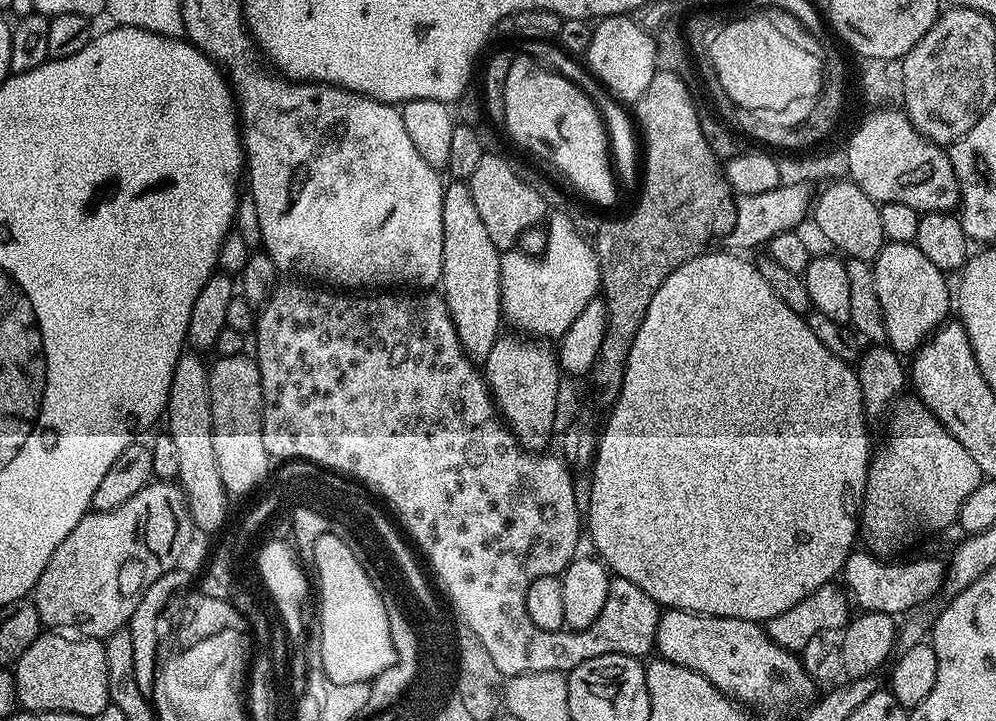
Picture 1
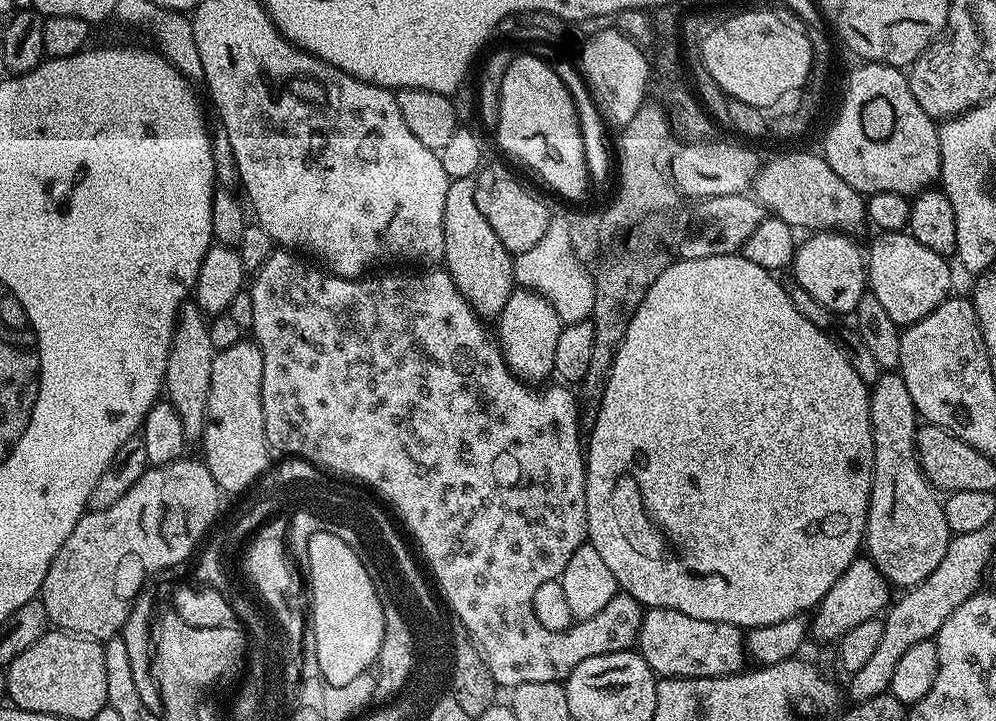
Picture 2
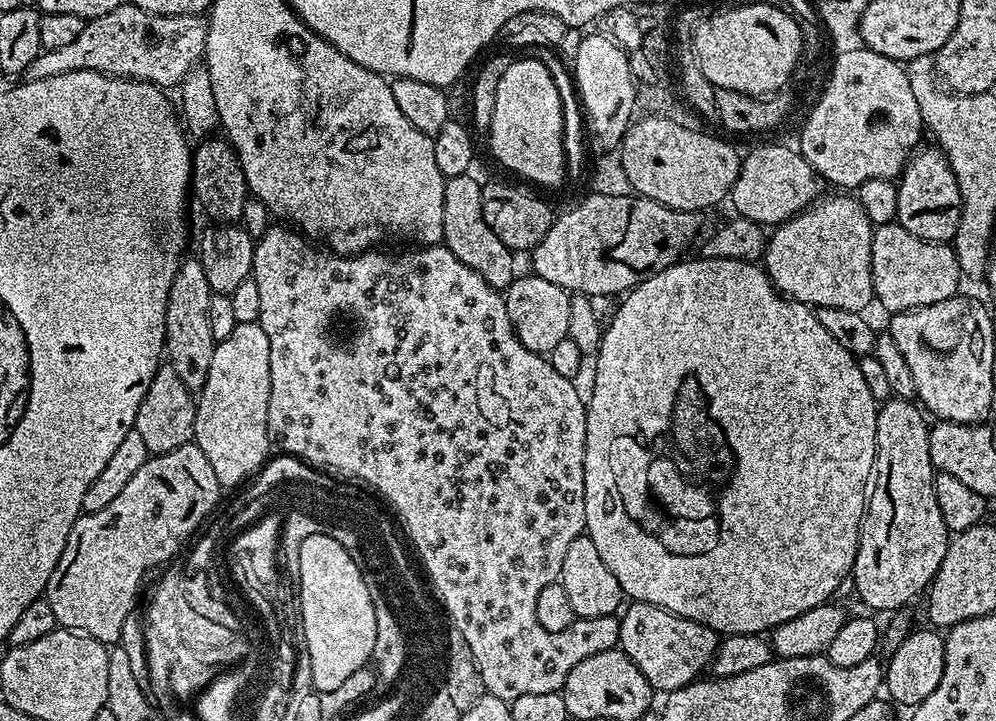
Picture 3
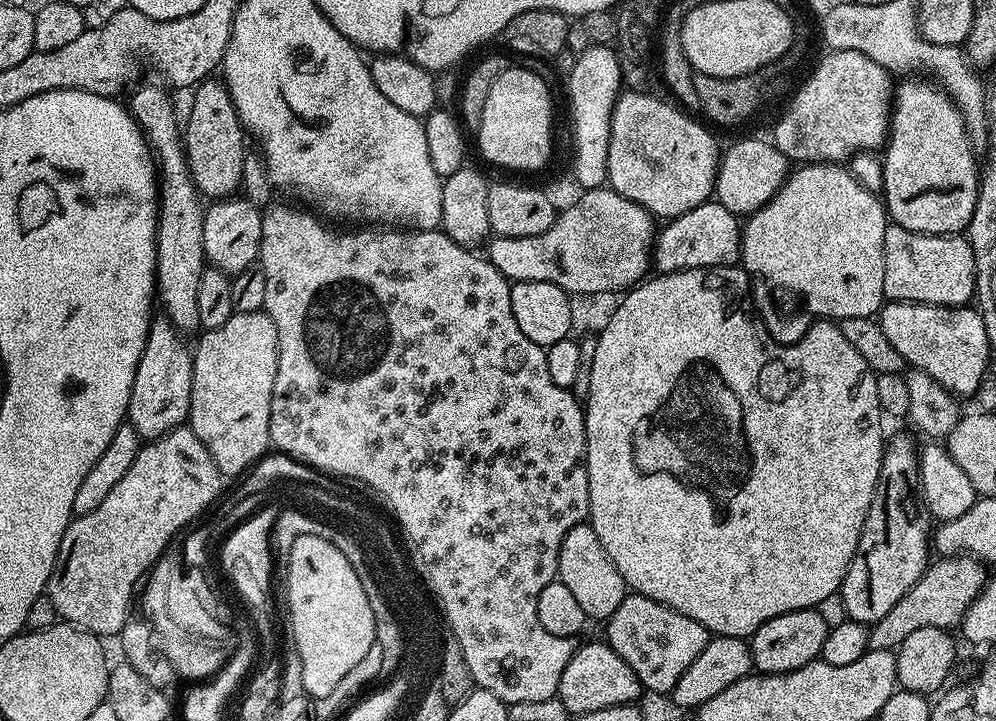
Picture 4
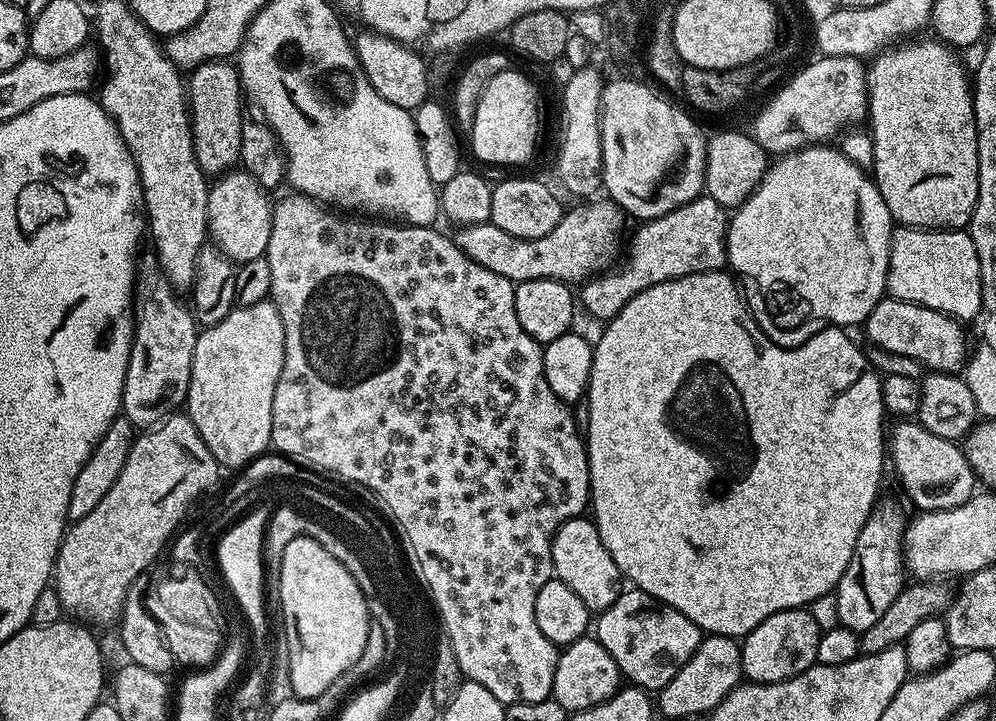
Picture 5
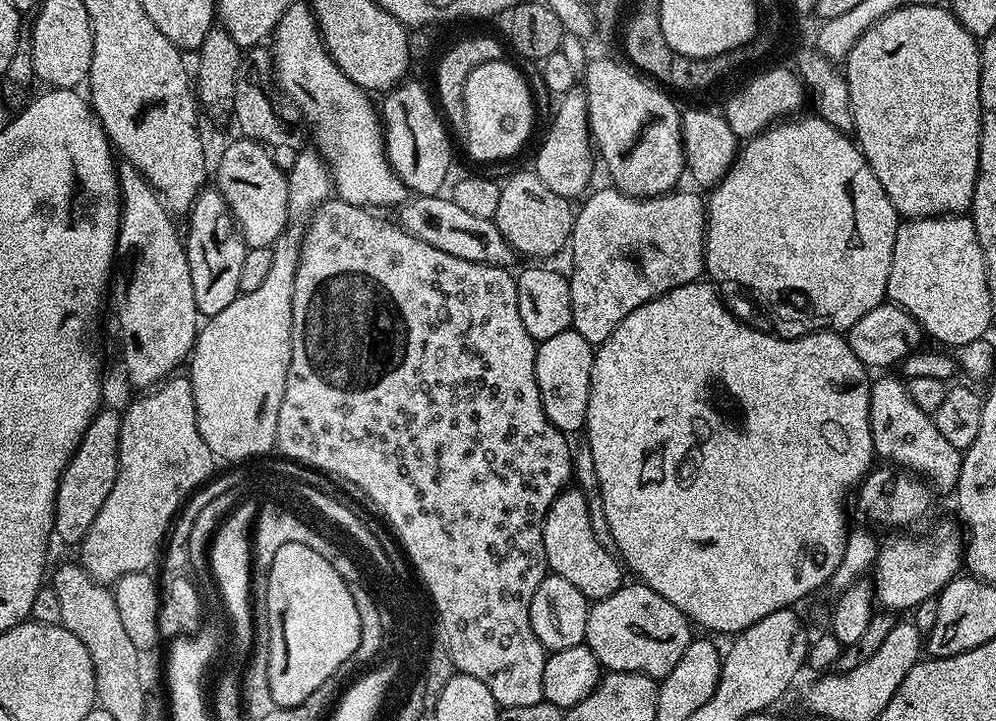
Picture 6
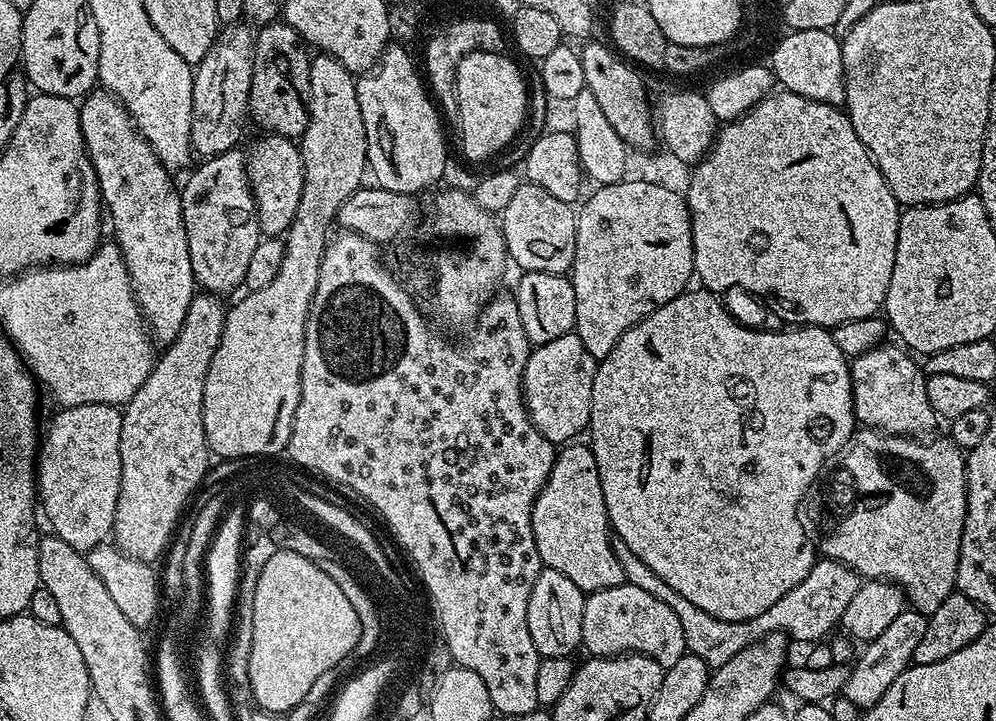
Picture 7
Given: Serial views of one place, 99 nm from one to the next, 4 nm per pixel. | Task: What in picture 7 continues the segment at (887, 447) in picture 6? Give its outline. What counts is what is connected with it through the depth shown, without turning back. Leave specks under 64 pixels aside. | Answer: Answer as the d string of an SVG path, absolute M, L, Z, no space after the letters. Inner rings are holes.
M877 346L851 361L852 401L863 427L889 432L891 436L923 437L938 424L936 411L926 398L926 373L903 347Z

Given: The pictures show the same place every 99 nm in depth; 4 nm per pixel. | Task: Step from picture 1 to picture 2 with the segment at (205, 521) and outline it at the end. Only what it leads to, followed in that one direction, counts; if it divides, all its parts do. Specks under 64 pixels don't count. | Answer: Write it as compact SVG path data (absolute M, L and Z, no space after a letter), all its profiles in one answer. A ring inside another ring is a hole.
M185 303L176 320L176 329L170 342L170 354L166 362L164 388L167 403L178 410L178 418L182 420L182 430L189 441L196 442L203 437L206 422L206 406L210 394L210 370L214 366L217 352L210 346L210 330L208 320L195 303Z

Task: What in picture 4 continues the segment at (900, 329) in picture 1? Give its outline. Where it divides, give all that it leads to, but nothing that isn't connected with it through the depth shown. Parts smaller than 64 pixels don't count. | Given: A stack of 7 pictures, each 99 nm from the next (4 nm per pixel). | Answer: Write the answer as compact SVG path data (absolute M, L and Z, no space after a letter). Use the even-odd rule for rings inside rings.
M889 223L884 239L884 294L892 302L937 304L943 308L967 305L976 294L976 263L971 244L960 234L927 236L906 230L901 224Z

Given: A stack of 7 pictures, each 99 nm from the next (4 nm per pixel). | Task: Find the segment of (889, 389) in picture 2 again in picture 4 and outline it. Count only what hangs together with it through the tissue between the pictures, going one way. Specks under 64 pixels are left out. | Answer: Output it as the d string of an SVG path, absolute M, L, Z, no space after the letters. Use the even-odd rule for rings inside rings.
M896 436L893 440L891 437L884 445L876 497L866 514L856 556L850 562L838 593L847 619L869 626L876 624L878 618L889 612L894 602L898 602L898 598L922 578L930 563L928 548L930 552L933 528L934 521L920 497L918 444L908 436Z

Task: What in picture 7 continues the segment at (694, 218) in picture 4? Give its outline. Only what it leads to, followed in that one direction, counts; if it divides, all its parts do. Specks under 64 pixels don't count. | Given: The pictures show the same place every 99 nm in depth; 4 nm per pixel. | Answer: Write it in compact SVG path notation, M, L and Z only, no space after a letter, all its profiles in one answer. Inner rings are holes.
M625 178L616 184L599 185L597 191L579 205L576 214L574 262L570 279L574 286L575 333L586 350L602 361L630 326L642 322L655 308L678 298L694 280L692 219L685 194L674 193L645 178Z

